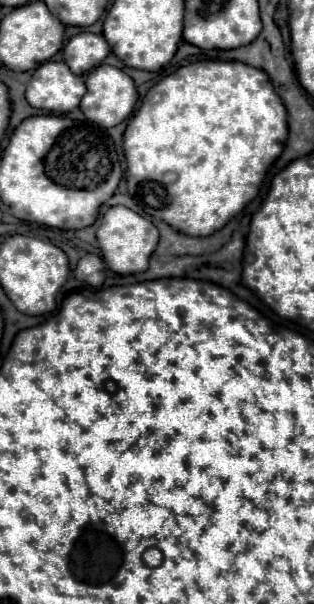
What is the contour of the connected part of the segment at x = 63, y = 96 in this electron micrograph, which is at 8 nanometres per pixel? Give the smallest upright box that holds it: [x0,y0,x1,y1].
[25,62,85,114]

